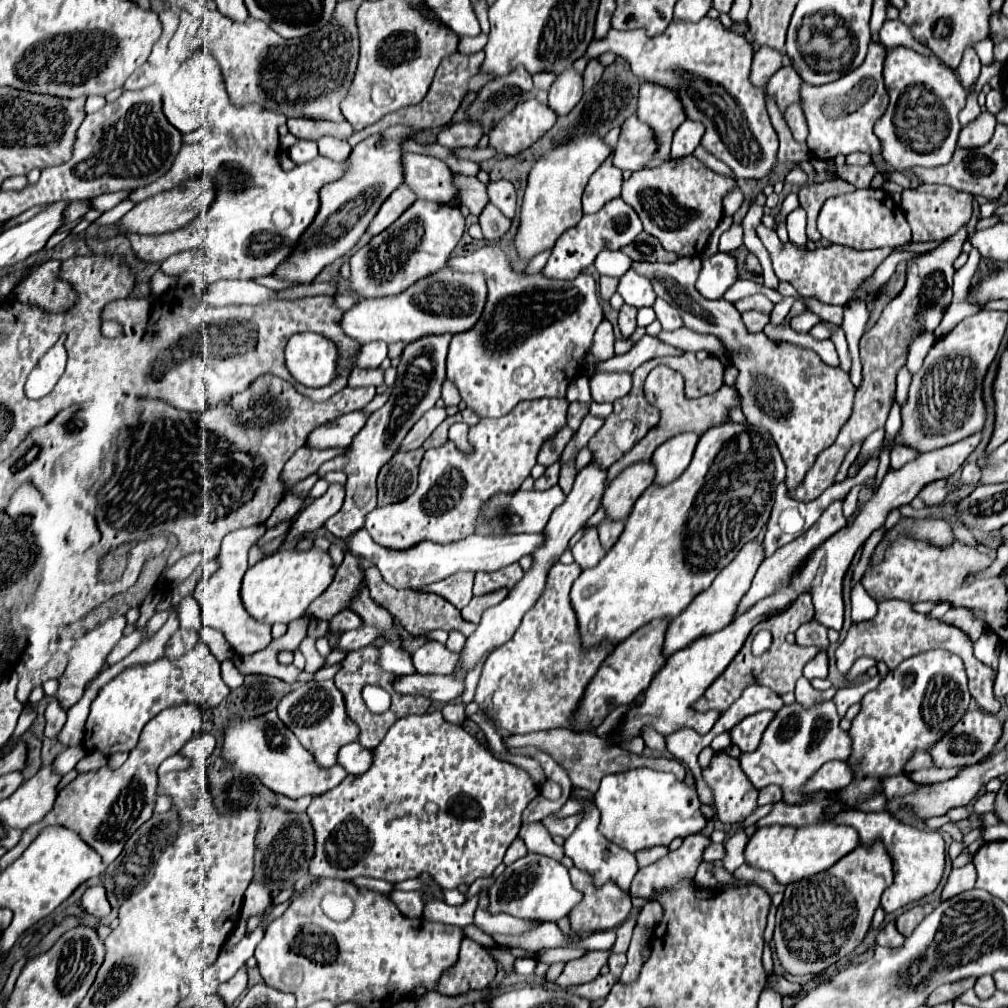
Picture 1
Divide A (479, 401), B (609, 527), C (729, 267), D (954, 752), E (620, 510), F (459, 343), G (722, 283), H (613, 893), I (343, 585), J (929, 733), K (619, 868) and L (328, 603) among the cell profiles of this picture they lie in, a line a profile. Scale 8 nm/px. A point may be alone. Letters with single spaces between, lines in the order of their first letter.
A F
B
C G
D
E
H
I L
J
K

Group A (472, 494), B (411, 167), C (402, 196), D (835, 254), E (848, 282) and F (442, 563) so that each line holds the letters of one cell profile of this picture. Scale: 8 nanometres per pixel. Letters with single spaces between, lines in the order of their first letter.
A
B
C
D E
F

